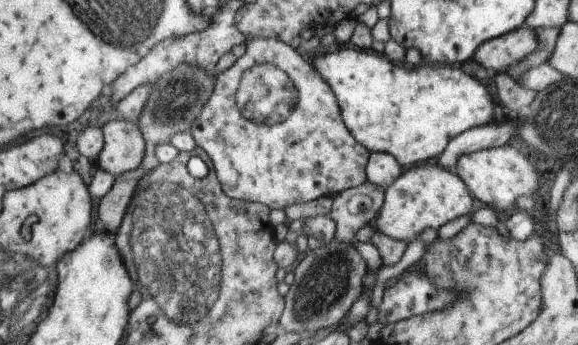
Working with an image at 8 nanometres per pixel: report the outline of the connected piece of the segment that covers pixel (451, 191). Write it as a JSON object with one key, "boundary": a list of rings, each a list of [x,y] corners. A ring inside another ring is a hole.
{"boundary":[[[434,161],[405,168],[401,177],[385,191],[383,206],[375,219],[377,231],[398,241],[414,241],[424,229],[440,229],[444,223],[464,217],[474,201],[465,181]]]}

